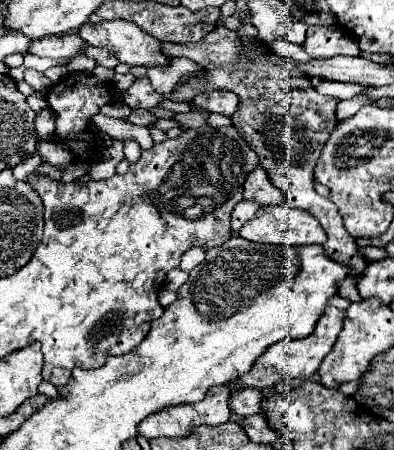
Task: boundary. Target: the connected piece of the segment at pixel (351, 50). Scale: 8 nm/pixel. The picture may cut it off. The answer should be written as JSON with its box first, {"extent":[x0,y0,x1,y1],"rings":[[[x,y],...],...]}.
{"extent":[303,26,359,58],"rings":[[[309,26],[303,48],[311,58],[331,58],[331,56],[359,56],[359,42],[343,34],[339,28],[327,26]]]}

